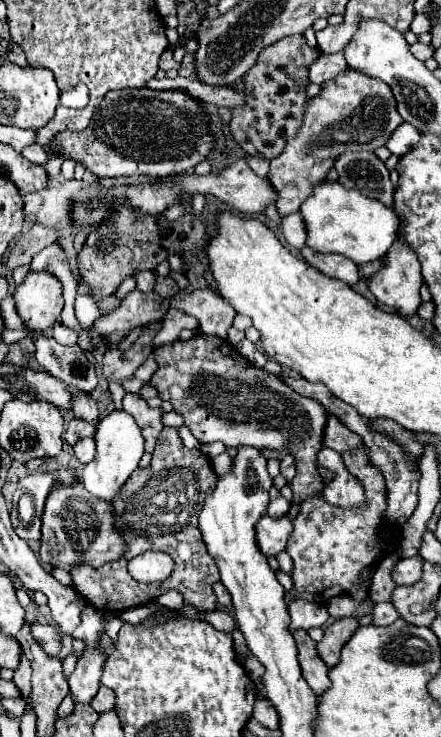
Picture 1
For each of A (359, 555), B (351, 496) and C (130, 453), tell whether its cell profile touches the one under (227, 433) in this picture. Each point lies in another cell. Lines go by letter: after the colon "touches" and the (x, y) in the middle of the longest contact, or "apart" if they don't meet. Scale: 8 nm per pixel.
A: touches (309, 498)
B: touches (318, 456)
C: apart

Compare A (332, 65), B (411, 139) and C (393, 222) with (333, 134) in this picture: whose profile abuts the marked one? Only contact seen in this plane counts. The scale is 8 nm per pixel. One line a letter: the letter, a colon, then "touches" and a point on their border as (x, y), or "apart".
A: touches (334, 77)
B: touches (393, 132)
C: touches (310, 193)

